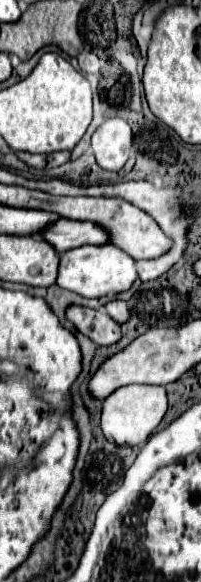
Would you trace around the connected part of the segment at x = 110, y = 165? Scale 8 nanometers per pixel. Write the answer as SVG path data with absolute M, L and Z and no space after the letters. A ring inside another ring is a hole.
M109 118L93 132L91 138L91 148L97 164L109 172L119 172L125 166L131 144L131 126L123 118Z

